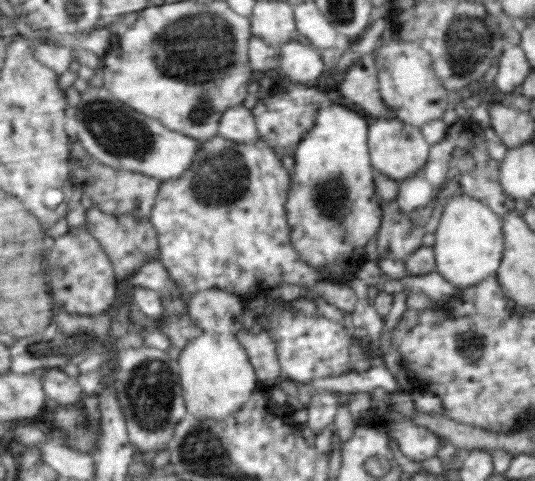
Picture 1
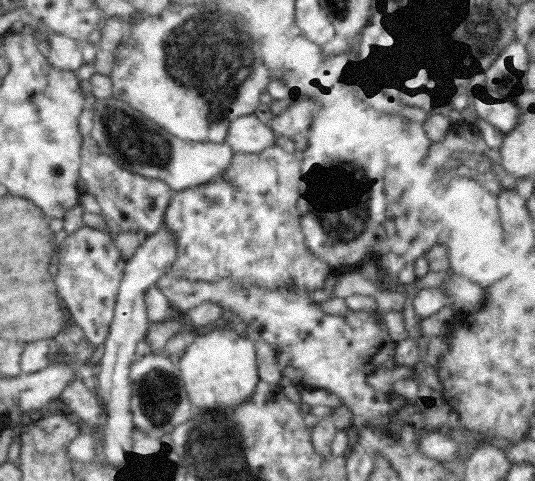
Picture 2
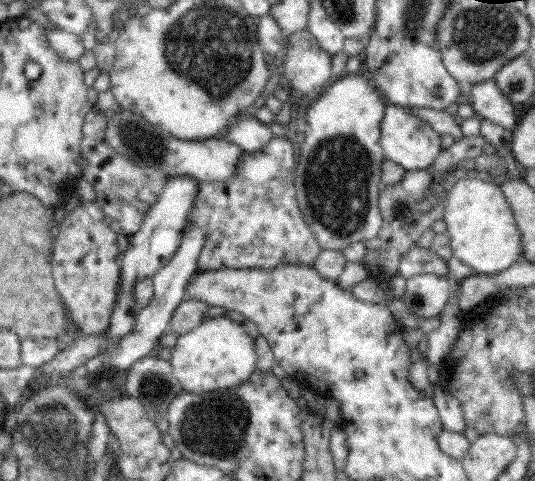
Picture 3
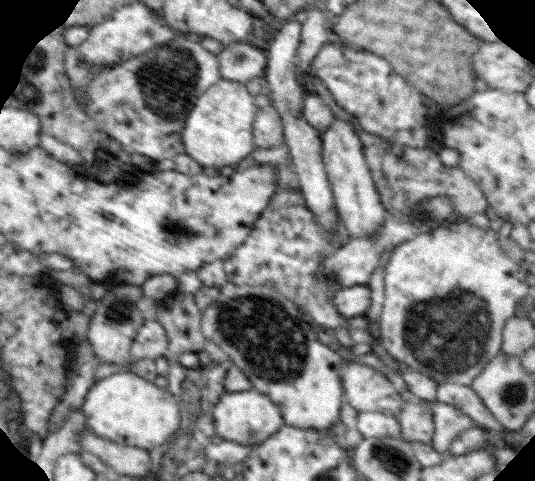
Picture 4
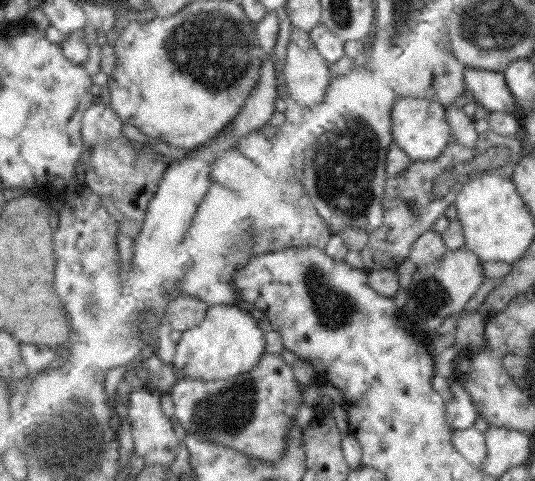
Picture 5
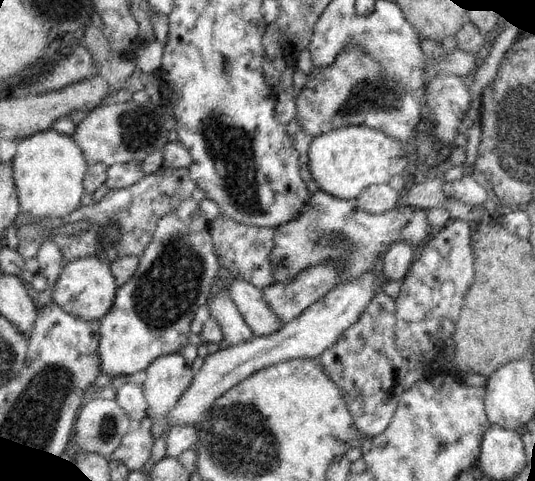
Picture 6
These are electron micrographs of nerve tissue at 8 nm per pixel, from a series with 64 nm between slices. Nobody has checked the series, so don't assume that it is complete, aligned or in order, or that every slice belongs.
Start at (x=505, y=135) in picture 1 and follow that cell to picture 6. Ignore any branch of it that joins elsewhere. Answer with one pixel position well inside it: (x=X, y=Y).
(x=13, y=301)

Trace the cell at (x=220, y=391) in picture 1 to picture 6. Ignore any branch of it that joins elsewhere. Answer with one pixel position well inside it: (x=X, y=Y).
(x=343, y=161)

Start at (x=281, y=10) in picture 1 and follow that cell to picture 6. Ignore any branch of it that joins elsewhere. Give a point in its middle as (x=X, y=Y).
(x=133, y=449)

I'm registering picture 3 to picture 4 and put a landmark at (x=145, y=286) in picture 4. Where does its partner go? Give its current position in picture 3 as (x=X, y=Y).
(x=384, y=299)

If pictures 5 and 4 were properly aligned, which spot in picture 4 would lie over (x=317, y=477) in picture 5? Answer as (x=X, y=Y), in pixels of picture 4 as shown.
(x=60, y=109)

